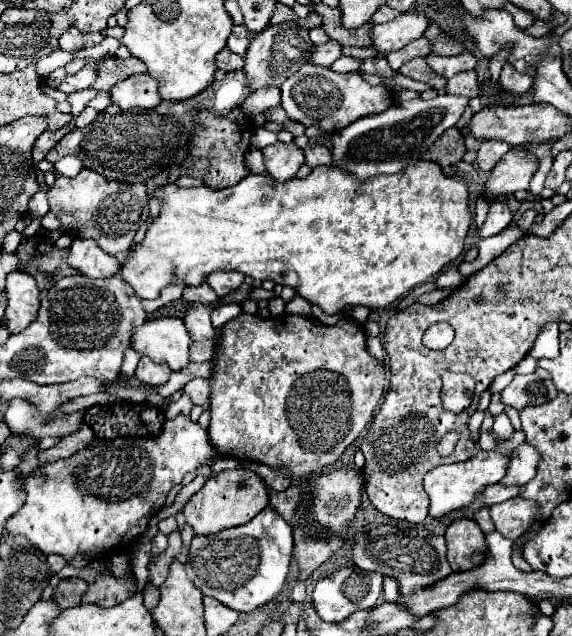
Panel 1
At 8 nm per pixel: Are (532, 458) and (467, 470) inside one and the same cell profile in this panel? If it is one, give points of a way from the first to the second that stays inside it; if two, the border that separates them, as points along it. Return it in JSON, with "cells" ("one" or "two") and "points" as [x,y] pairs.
{"cells":"two","points":[[499,483],[499,481],[503,479],[505,473],[507,472],[509,461],[511,458],[511,453],[513,453],[513,451],[521,443],[524,442]]}

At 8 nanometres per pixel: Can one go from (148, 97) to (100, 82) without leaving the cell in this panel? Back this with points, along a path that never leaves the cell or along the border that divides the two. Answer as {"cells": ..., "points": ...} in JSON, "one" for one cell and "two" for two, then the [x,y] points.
{"cells":"two","points":[[110,92],[110,90],[119,81],[127,79],[127,77],[131,77],[131,75],[136,75],[137,73],[147,72]]}

